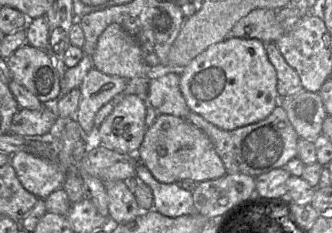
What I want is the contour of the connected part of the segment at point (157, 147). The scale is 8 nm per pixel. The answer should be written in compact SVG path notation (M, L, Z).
M159 115L156 118L148 128L136 155L154 178L165 184L183 180L202 182L221 178L227 173L208 136L188 120L172 115Z

